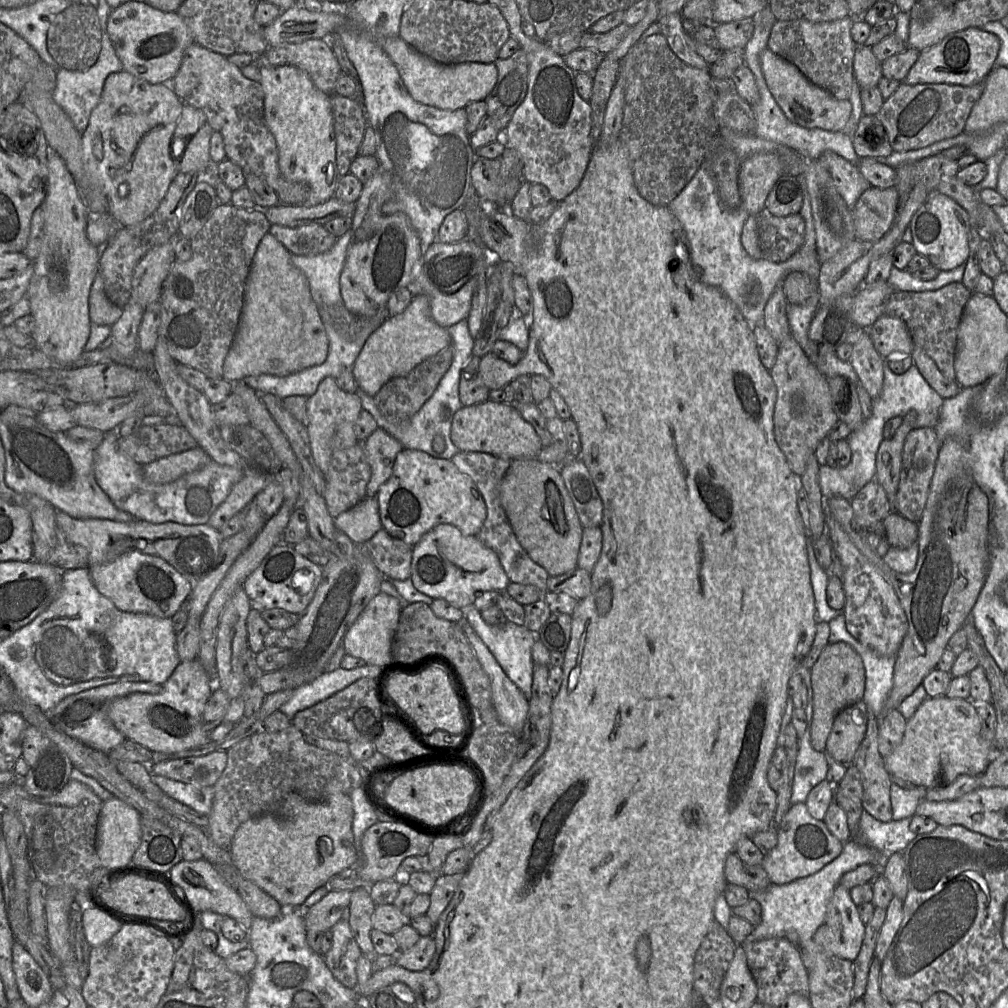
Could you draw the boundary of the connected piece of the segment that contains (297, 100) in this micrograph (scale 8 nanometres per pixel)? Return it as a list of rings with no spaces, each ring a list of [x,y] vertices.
[[[259,65],[260,84],[264,91],[264,120],[274,136],[278,148],[278,166],[285,179],[304,182],[310,187],[310,196],[305,205],[317,205],[334,196],[341,177],[336,164],[336,139],[331,107],[331,95],[320,91],[310,77],[292,65]]]

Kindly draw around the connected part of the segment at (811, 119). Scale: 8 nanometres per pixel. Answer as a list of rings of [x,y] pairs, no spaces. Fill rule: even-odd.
[[[769,48],[762,52],[760,61],[768,89],[791,122],[804,128],[818,128],[829,132],[843,130],[852,111],[849,100],[839,100],[825,89],[814,85],[793,63]]]

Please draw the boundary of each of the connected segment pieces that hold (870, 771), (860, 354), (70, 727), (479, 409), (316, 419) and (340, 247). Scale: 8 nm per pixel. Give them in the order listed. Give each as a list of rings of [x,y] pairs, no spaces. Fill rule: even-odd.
[[[867,709],[867,729],[853,764],[861,774],[864,795],[862,806],[864,811],[881,821],[892,820],[890,789],[891,775],[885,769],[884,758],[878,750],[878,720]]]
[[[865,329],[859,340],[854,343],[850,362],[862,386],[872,399],[882,390],[884,358],[874,348]]]
[[[127,681],[107,684],[69,695],[52,710],[45,712],[45,715],[54,727],[62,733],[96,750],[109,753],[111,749],[126,739],[108,716],[110,702],[133,693],[158,694],[161,690],[162,685],[151,682]]]
[[[492,400],[457,410],[452,417],[450,438],[459,451],[485,452],[508,460],[537,457],[543,448],[534,427],[524,420],[515,405]]]
[[[328,376],[319,383],[316,392],[308,397],[306,407],[306,426],[312,456],[315,464],[325,476],[333,453],[359,442],[355,435],[354,426],[363,410],[361,399],[356,392],[348,393],[339,388],[336,378]]]
[[[350,230],[338,237],[333,247],[325,253],[312,256],[291,254],[292,263],[308,281],[311,296],[316,292],[326,305],[344,304],[340,291],[340,275],[351,241]]]

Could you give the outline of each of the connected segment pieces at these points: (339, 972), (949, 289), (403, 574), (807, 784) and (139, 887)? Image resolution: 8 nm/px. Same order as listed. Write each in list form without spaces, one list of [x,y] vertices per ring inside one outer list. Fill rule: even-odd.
[[[347,919],[339,920],[331,929],[333,942],[324,962],[334,978],[349,989],[357,988],[357,962],[362,952]]]
[[[953,282],[933,291],[894,291],[885,304],[884,314],[902,319],[914,344],[935,361],[947,379],[955,380],[958,328],[964,307],[972,294],[962,282]]]
[[[380,529],[366,542],[367,551],[385,578],[406,580],[411,575],[413,547]]]
[[[806,716],[806,729],[800,739],[792,782],[791,805],[805,803],[812,788],[826,780],[829,768],[825,753],[815,750],[811,745],[812,719]]]
[[[127,875],[114,881],[103,893],[105,903],[126,913],[179,921],[188,909],[165,883]]]

